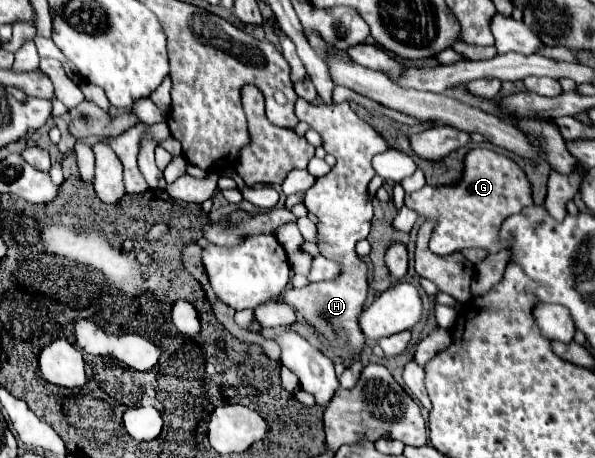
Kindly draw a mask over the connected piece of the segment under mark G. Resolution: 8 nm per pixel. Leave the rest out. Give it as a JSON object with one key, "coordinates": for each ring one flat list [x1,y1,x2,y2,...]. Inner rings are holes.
{"coordinates":[[472,149,464,157,464,169,454,185,426,185,416,193,406,193,404,205,434,223,430,237,430,249,436,255,450,255,462,251,464,247,484,247,496,253,510,247,512,241,502,241,500,229,504,219,514,213,522,213,532,201,532,183,528,181,524,169,506,155,490,149]]}

